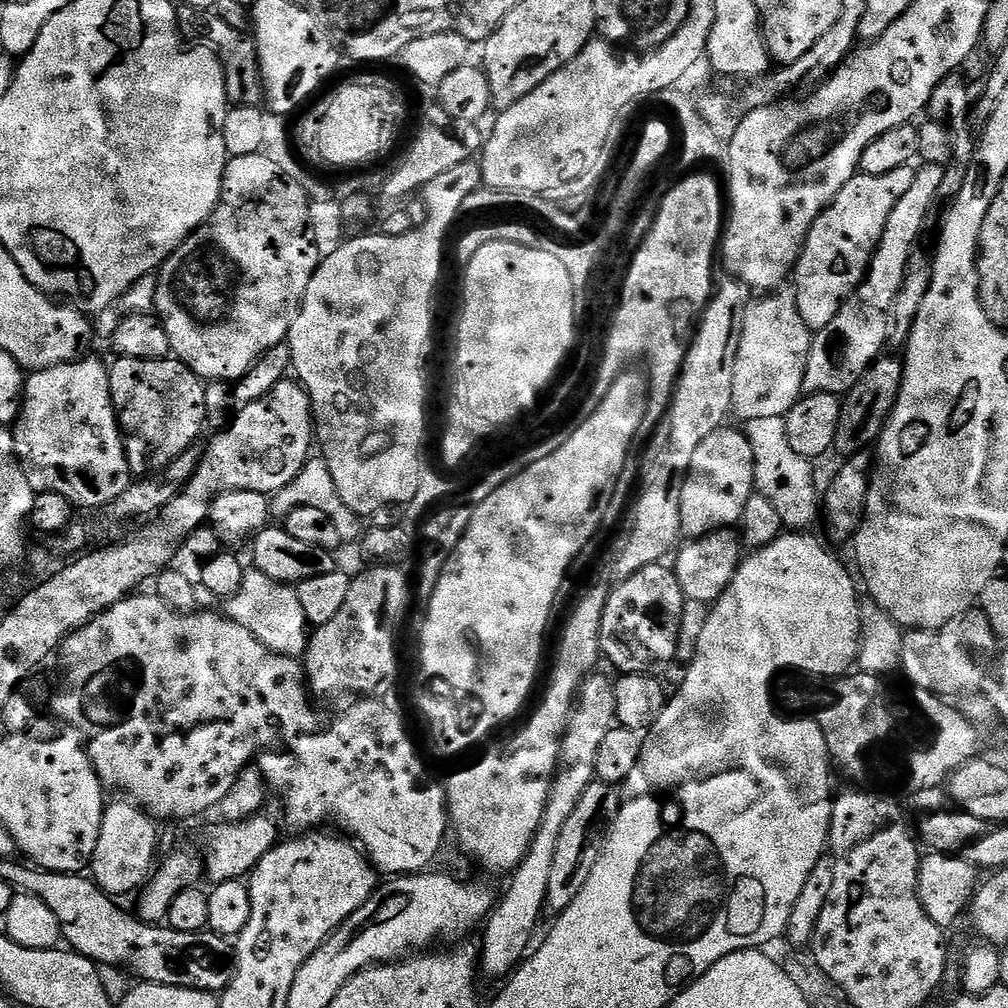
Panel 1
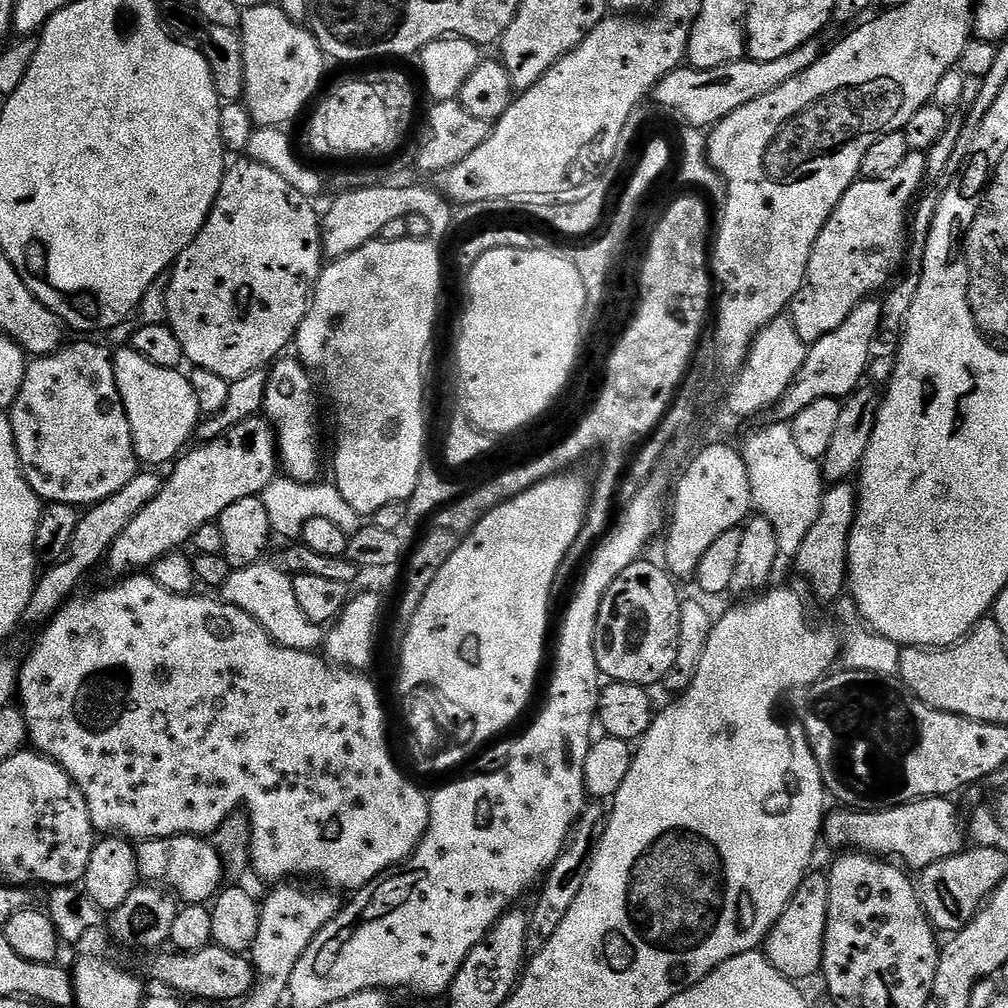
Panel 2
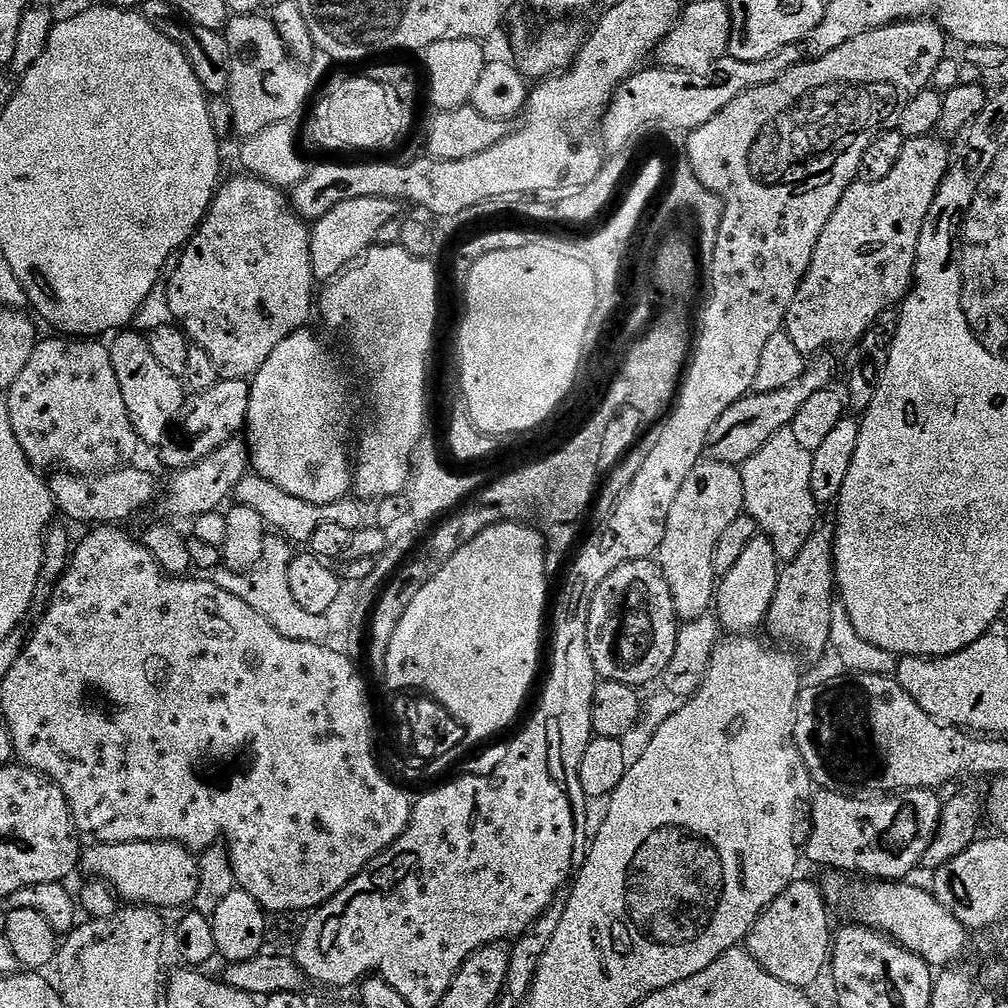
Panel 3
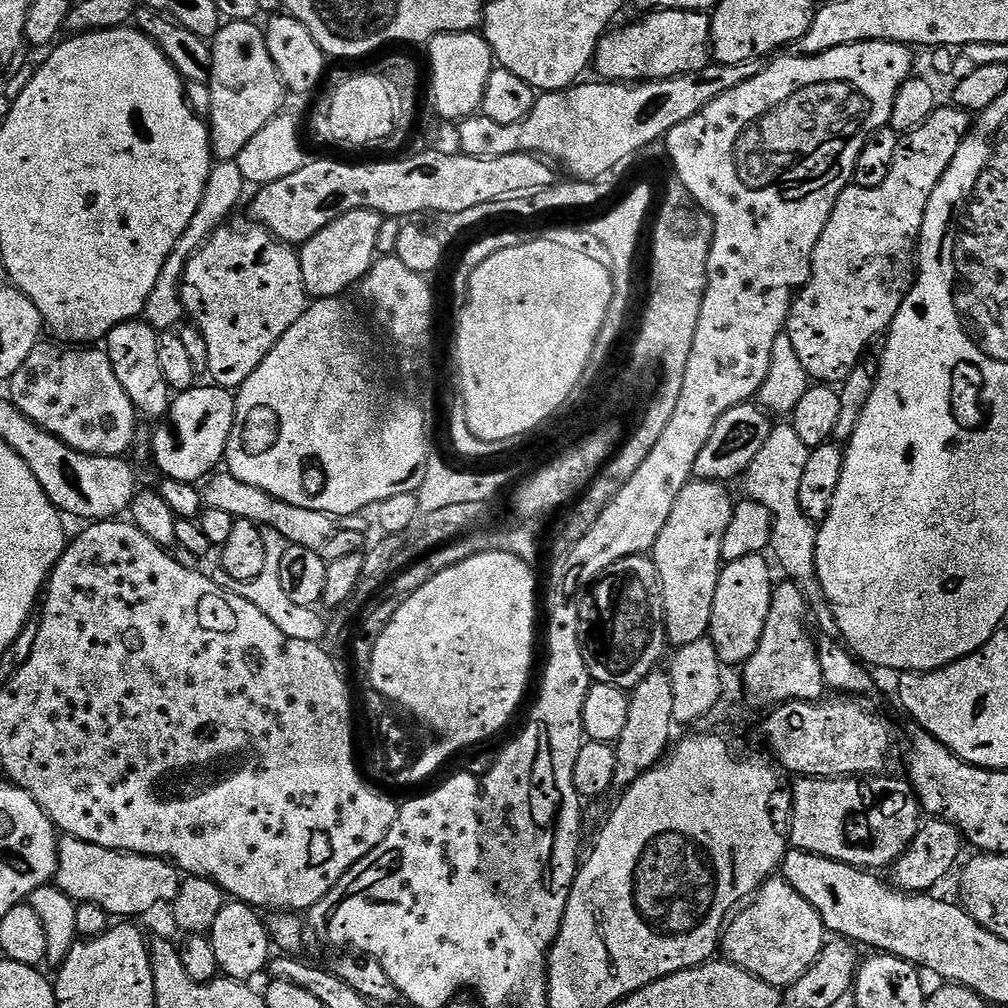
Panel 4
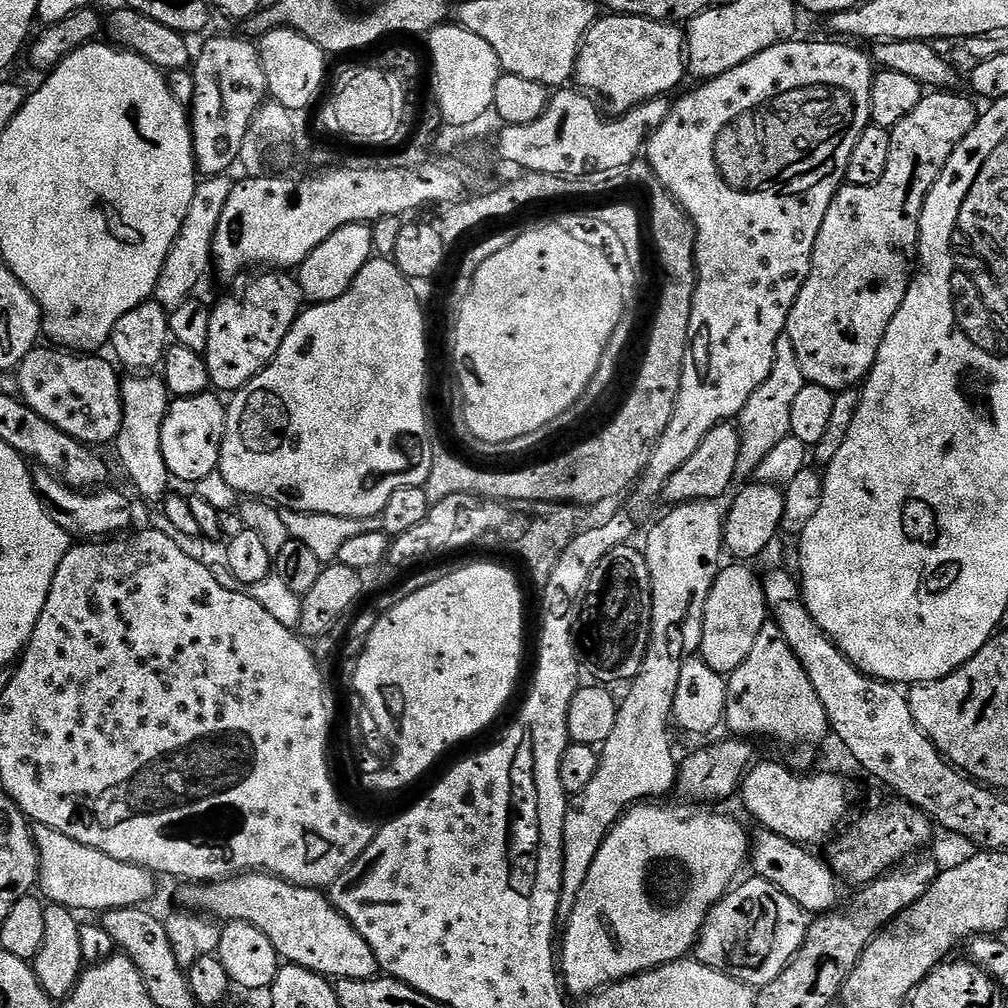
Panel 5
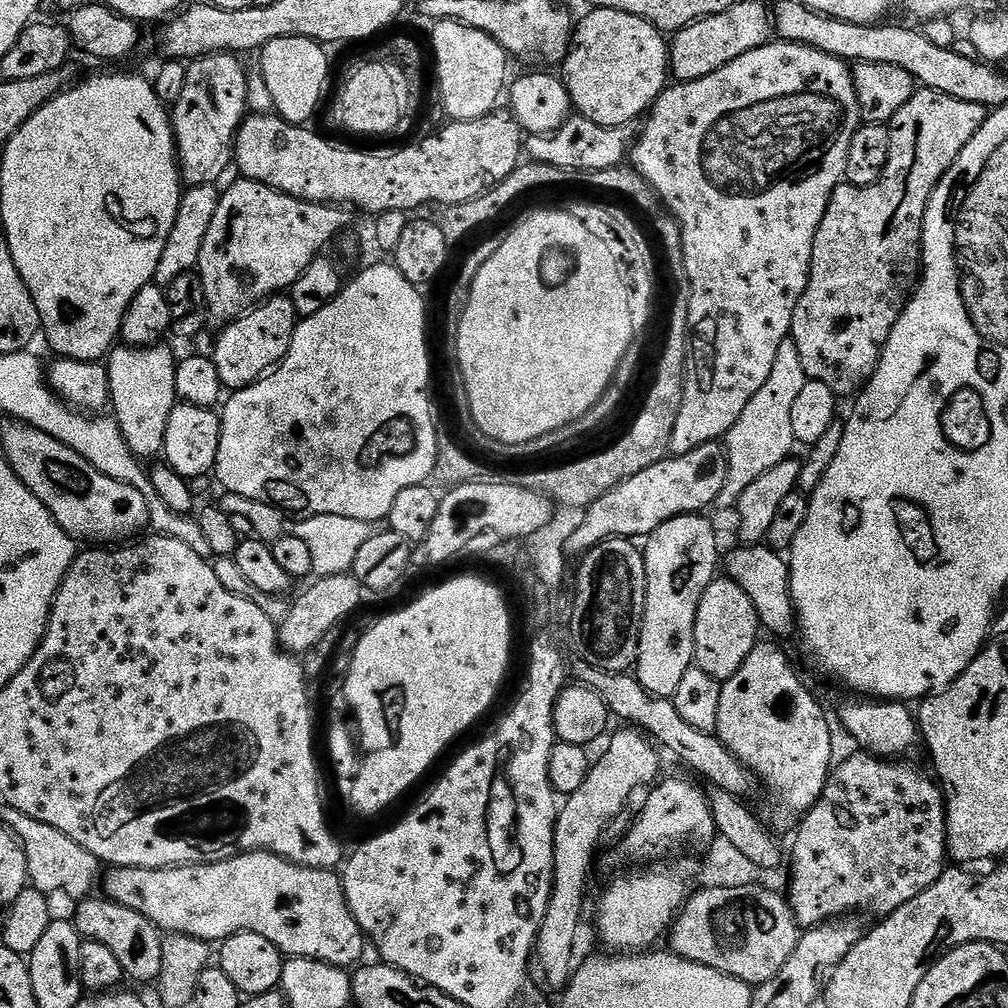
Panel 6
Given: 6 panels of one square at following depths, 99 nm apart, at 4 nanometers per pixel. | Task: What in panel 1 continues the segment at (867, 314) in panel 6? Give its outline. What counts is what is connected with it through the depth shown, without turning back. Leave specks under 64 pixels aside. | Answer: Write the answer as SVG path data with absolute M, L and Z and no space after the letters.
M912 166L890 170L890 174L881 176L857 174L850 182L846 182L846 186L842 186L842 190L836 195L831 206L816 219L804 243L804 248L800 251L800 261L797 262L794 273L798 314L802 314L802 322L806 322L809 332L818 333L829 325L838 314L840 307L852 297L858 285L863 282L868 272L868 263L872 261L872 255L876 252L882 232L886 230L886 220L890 218L890 210L898 206L898 198L902 198L906 190L910 190L915 177L916 168Z

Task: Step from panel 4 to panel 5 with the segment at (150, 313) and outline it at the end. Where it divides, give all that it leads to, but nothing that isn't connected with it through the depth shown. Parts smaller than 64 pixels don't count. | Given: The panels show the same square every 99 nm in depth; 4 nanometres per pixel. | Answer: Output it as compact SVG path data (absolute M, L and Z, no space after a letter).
M231 175L204 176L197 183L194 198L190 202L190 210L186 214L186 222L182 222L182 230L178 230L178 238L174 238L174 246L170 246L170 254L166 254L166 266L162 266L162 274L158 274L158 282L154 299L164 308L175 310L191 299L200 279L213 267L212 247L214 246L214 230L218 230L218 222L222 218L222 209L230 198L234 180Z

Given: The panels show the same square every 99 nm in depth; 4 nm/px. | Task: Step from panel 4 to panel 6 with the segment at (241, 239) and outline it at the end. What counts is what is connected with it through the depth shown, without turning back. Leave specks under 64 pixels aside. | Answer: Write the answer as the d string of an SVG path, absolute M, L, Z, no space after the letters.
M277 294L257 304L255 308L242 316L237 316L216 340L216 349L210 352L212 360L218 366L218 378L225 389L239 390L249 388L261 376L268 375L283 360L290 350L292 335L296 329L298 317L291 299L287 295Z

